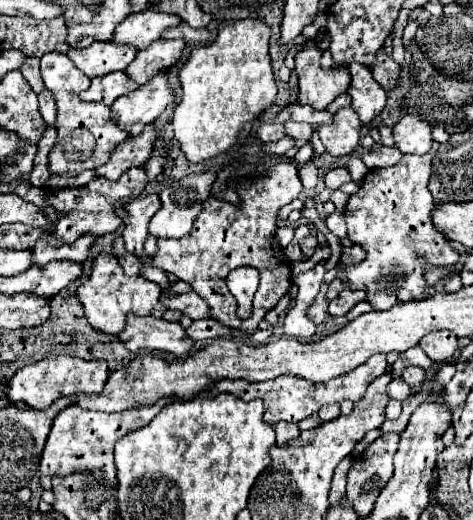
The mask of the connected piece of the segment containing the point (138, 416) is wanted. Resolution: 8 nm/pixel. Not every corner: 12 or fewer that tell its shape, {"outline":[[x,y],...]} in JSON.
{"outline":[[176,398],[114,414],[70,406],[54,418],[40,474],[76,472],[116,494],[114,444]]}

